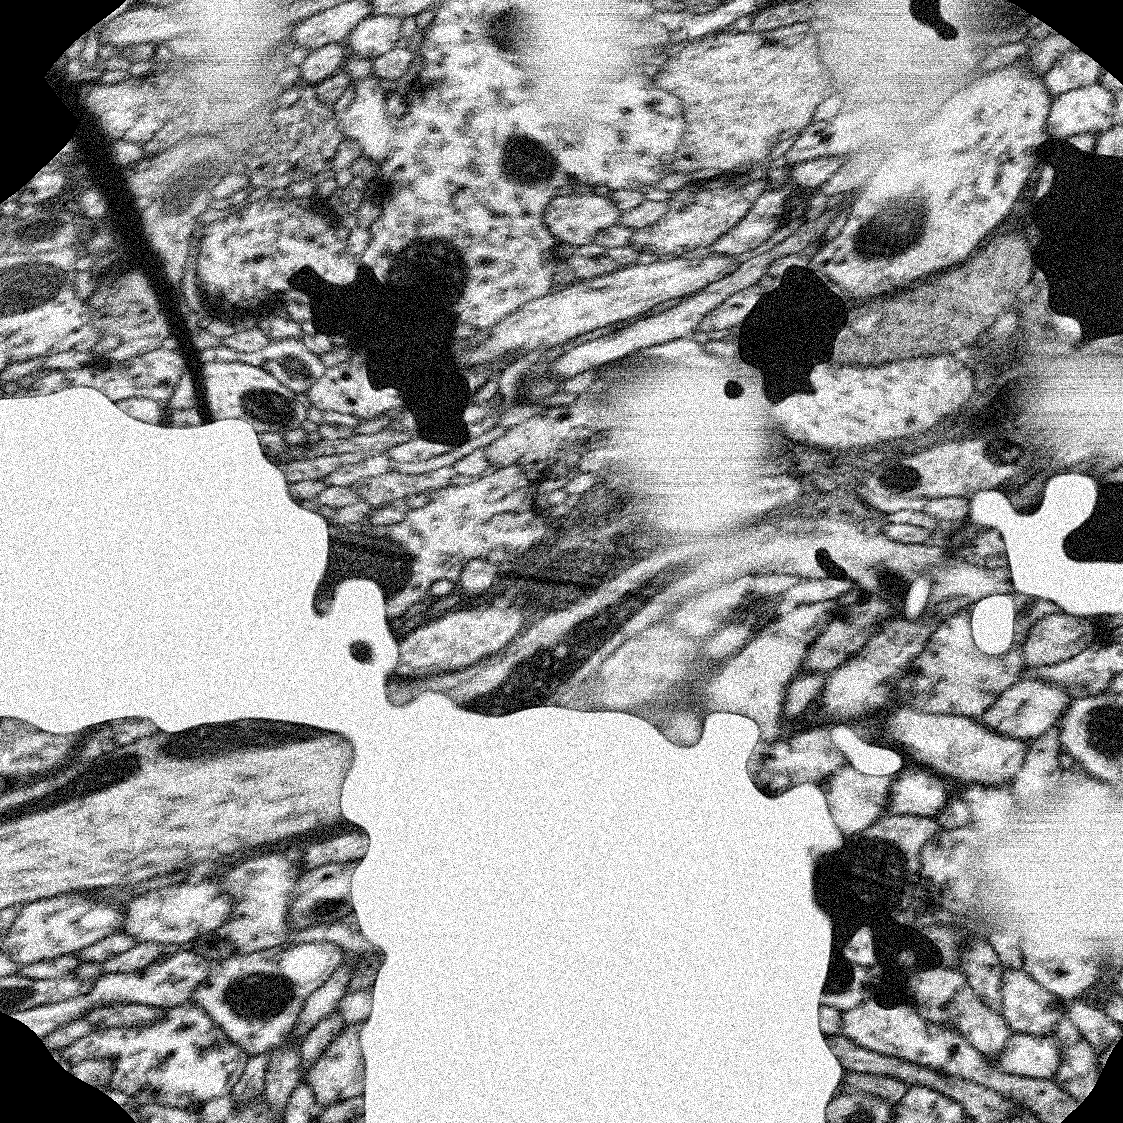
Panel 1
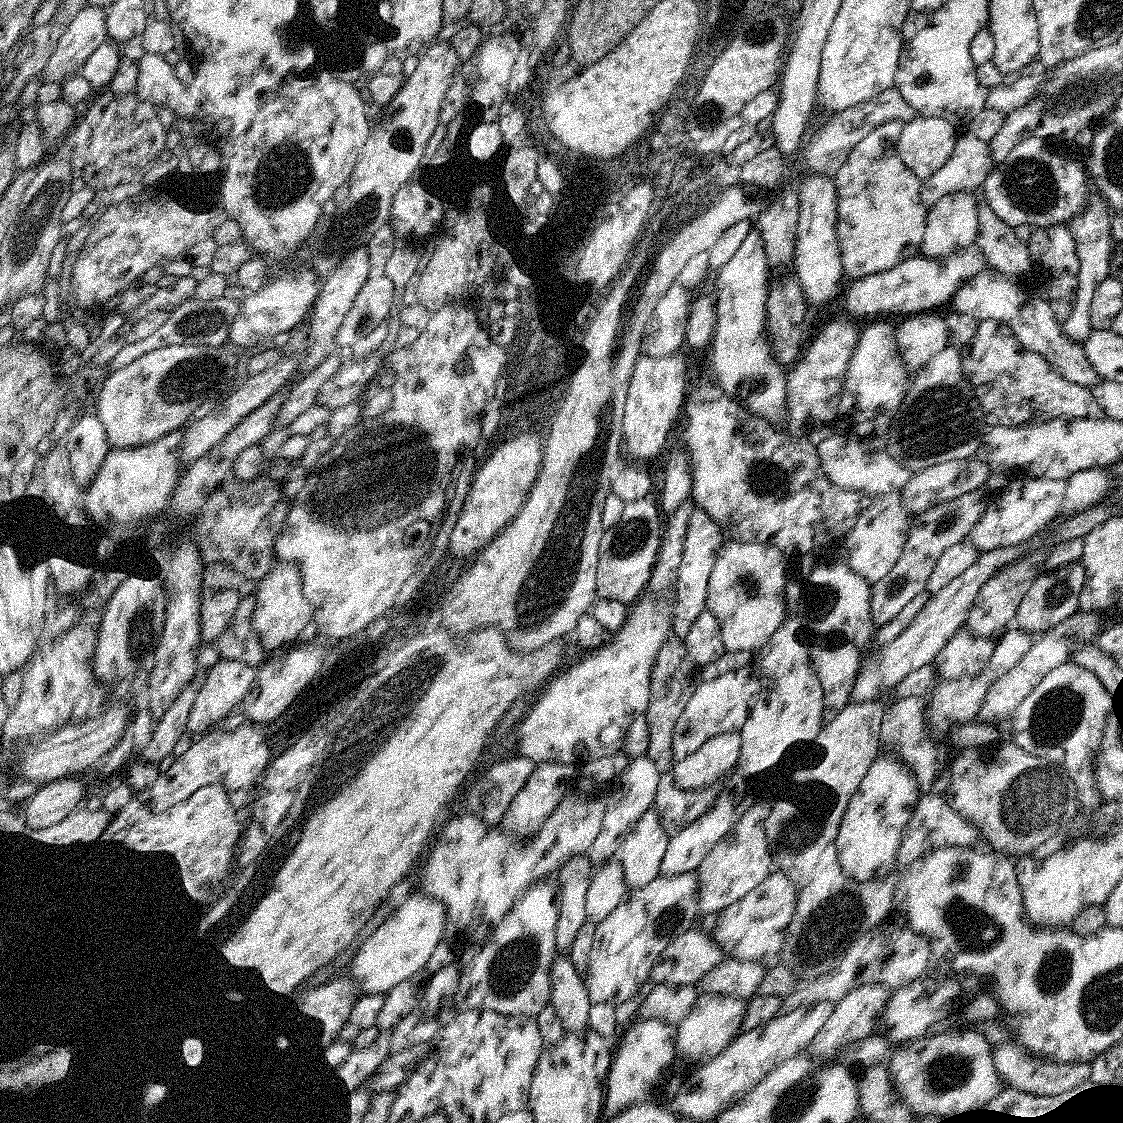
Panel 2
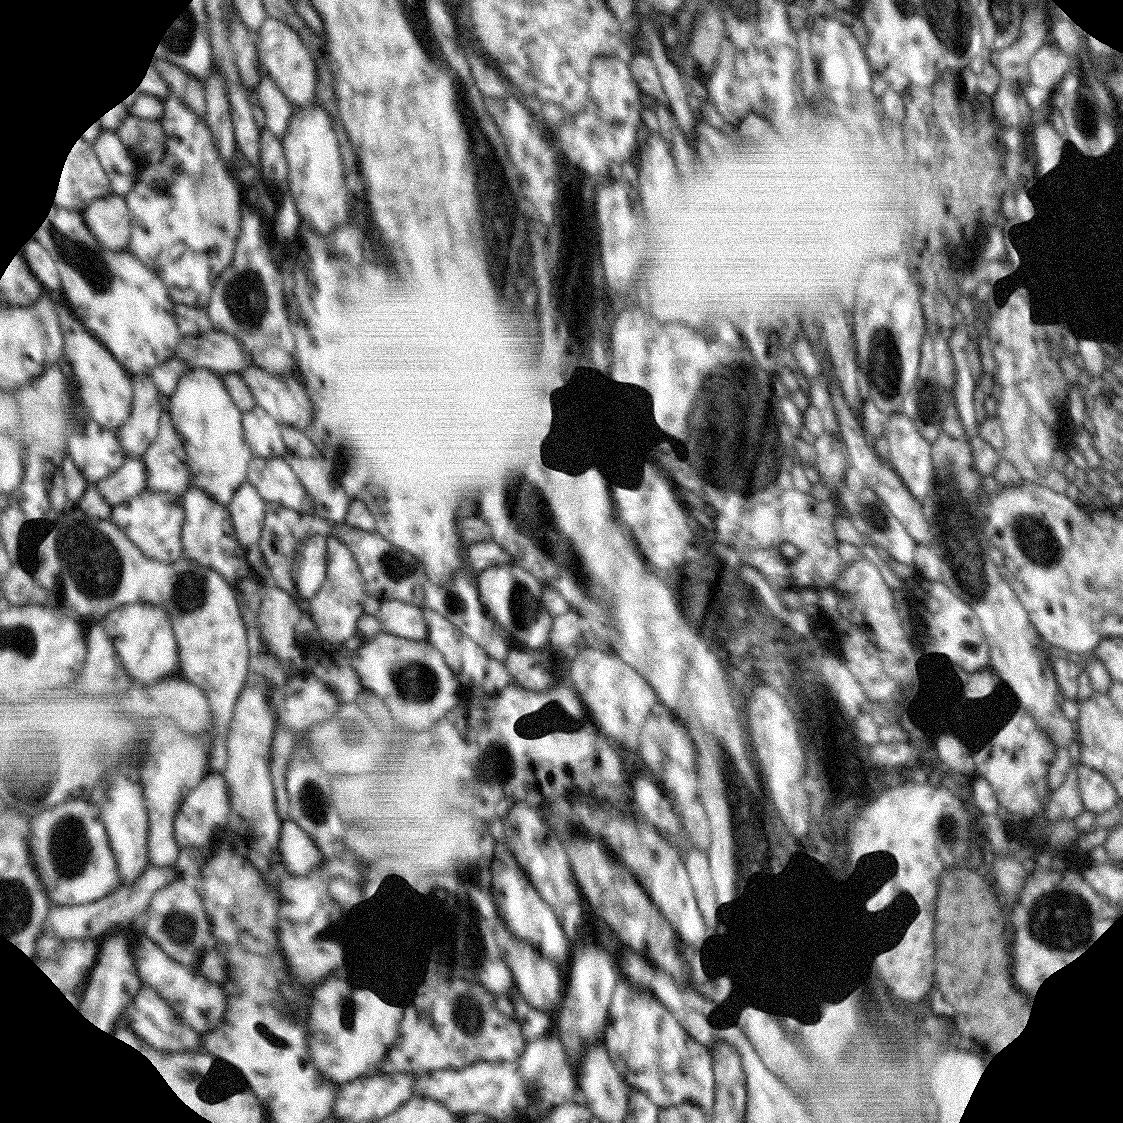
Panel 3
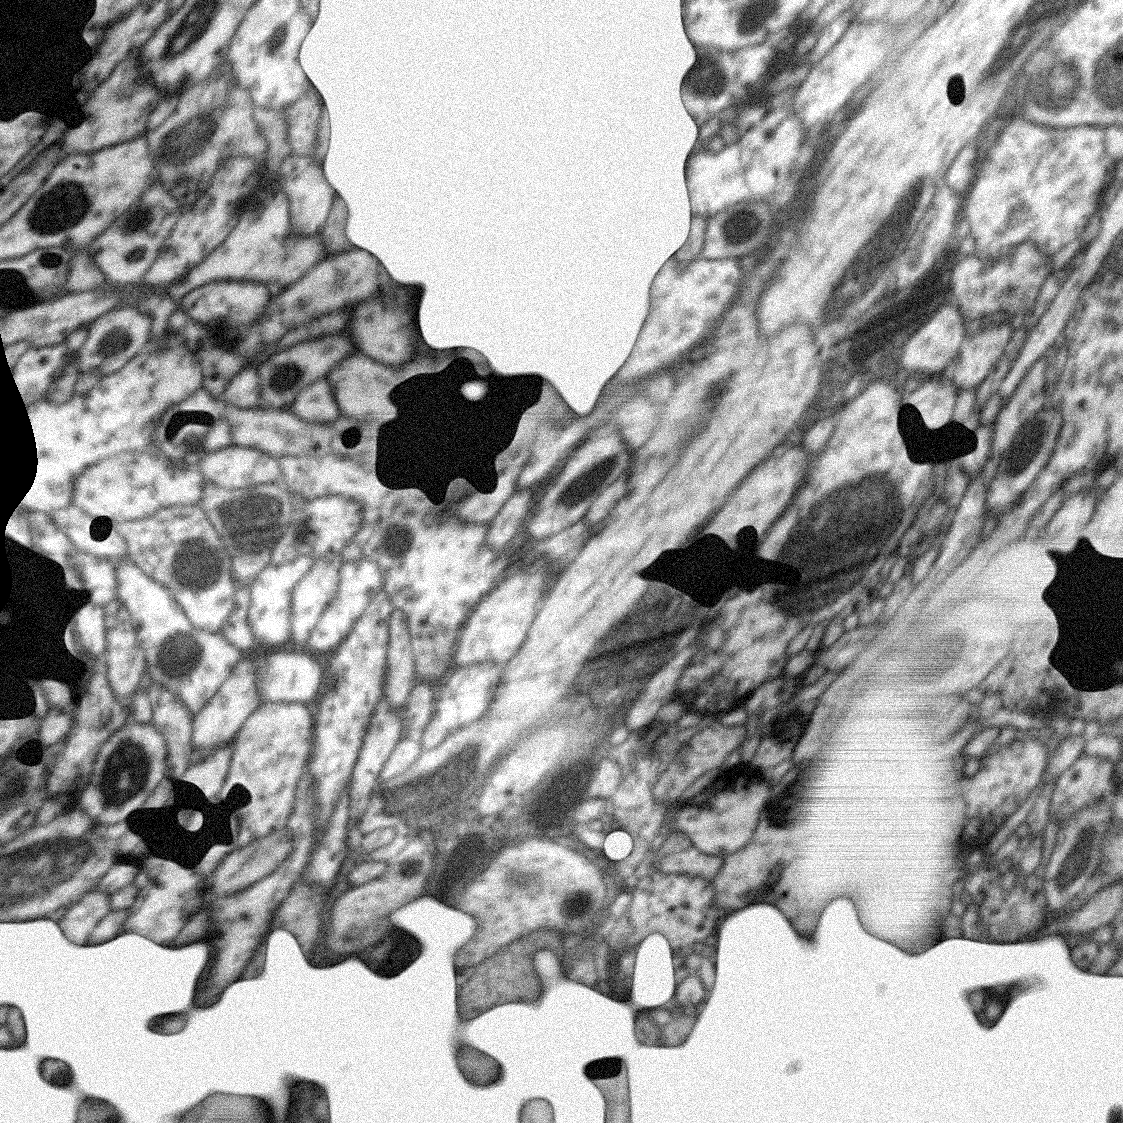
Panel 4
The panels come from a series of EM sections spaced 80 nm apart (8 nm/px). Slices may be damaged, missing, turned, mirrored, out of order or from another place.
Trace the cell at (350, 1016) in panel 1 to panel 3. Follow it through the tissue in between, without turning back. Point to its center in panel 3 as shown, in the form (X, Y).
(262, 431)

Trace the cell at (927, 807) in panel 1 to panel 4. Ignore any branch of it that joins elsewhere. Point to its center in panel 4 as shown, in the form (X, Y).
(270, 616)

